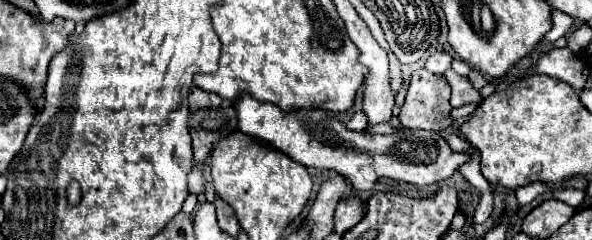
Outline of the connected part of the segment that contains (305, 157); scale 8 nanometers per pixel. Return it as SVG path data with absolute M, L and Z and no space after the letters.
M243 94L237 100L235 108L239 118L239 130L243 134L267 140L271 146L285 152L303 166L335 170L343 174L347 180L351 180L359 192L369 190L373 182L377 182L379 178L393 178L415 186L437 184L441 180L451 178L461 164L471 160L469 154L451 150L451 146L439 132L409 128L403 128L391 136L351 132L335 116L329 116L323 110L317 112L311 108L281 112L273 104L257 102L247 94Z

